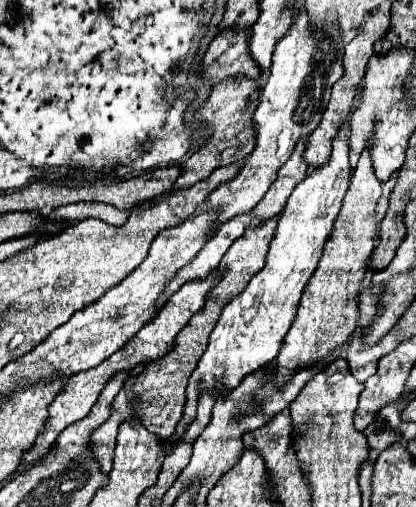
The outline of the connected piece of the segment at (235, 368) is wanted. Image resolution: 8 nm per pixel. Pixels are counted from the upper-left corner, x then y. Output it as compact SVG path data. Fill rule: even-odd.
M351 114L347 116L347 122L339 128L339 134L333 138L333 152L329 162L323 166L311 168L305 180L299 186L295 186L295 190L291 192L283 208L283 214L279 216L279 224L271 240L271 248L263 270L259 270L251 278L247 288L223 308L223 314L215 330L211 332L209 346L201 356L195 372L189 378L185 412L175 434L171 436L171 442L183 436L187 424L195 418L197 396L203 390L213 390L217 378L223 380L221 392L225 392L229 388L235 388L249 372L255 372L257 368L273 362L275 356L279 354L283 338L295 318L303 286L307 284L307 280L311 278L311 272L315 270L315 264L319 262L323 242L333 228L335 216L339 214L343 196L349 188L349 178L351 178L349 120L351 120Z

